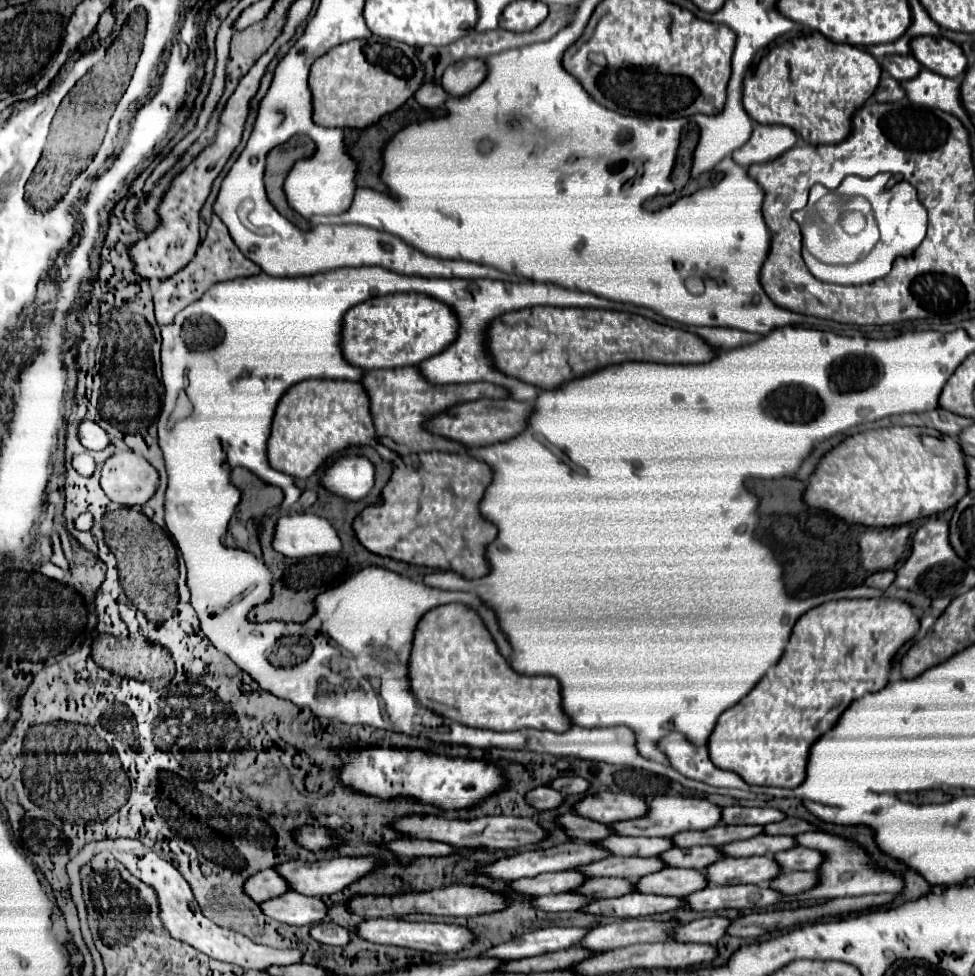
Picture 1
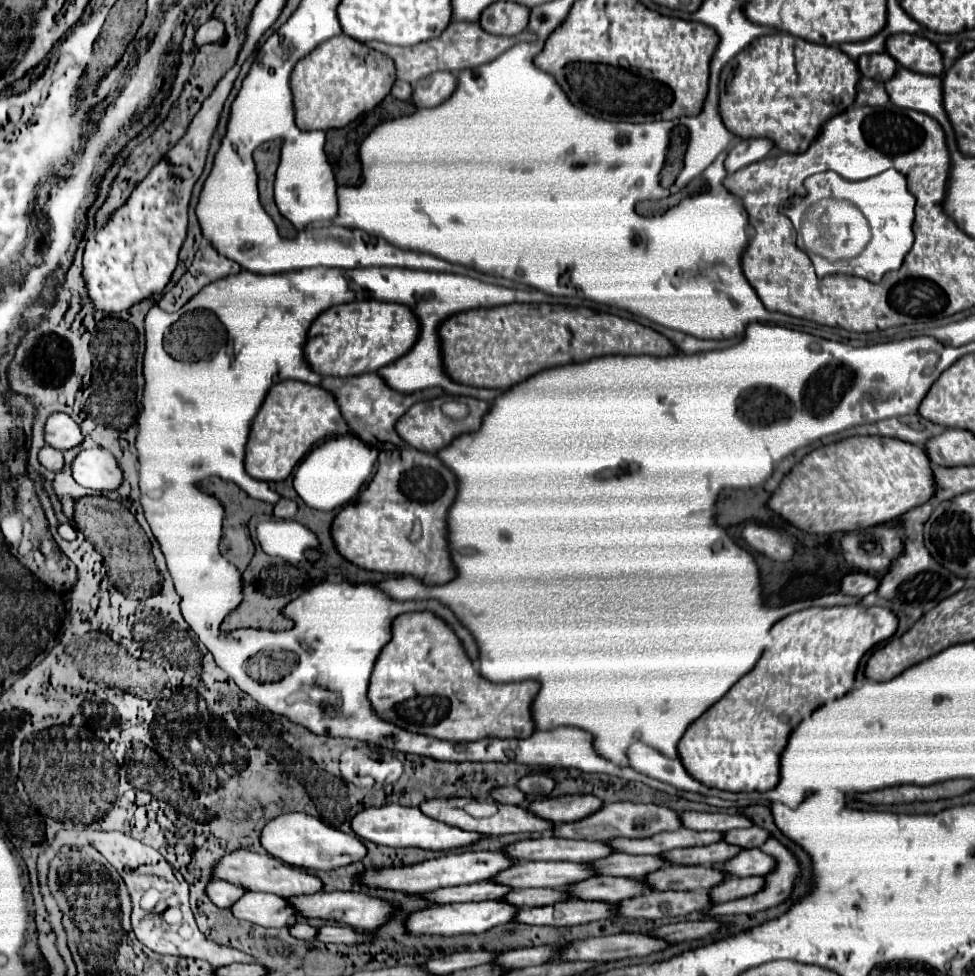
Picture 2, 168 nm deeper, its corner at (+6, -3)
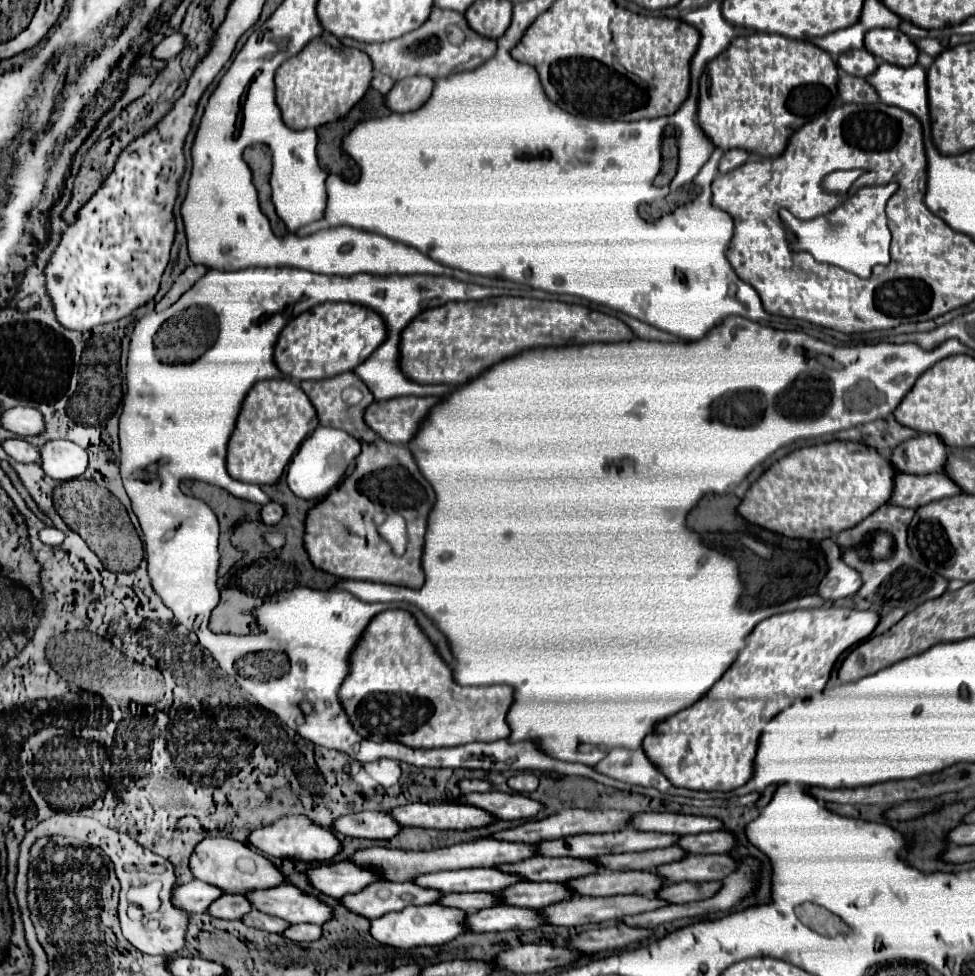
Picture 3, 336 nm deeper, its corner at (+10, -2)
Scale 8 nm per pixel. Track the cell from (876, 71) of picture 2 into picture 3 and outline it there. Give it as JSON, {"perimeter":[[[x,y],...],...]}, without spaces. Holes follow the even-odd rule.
{"perimeter":[[[852,50],[852,52],[846,52],[846,54],[838,56],[838,66],[842,66],[842,70],[848,72],[848,74],[852,74],[852,72],[868,72],[868,74],[852,74],[852,76],[866,78],[866,76],[876,72],[878,62],[868,50]]]}

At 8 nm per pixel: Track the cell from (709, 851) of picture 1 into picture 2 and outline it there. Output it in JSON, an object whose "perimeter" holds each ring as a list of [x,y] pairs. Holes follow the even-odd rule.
{"perimeter":[[[612,853],[610,857],[602,857],[602,861],[592,861],[590,865],[598,865],[598,875],[644,877],[644,875],[664,867],[664,859],[658,855]]]}

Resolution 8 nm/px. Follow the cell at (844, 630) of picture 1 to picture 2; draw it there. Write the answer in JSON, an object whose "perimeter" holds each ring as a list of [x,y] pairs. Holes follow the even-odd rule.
{"perimeter":[[[860,605],[830,607],[830,609],[826,609],[826,607],[810,607],[810,609],[796,611],[796,613],[792,613],[792,615],[786,615],[784,619],[776,621],[774,627],[770,629],[772,641],[770,641],[770,645],[768,645],[768,651],[764,649],[764,653],[762,653],[762,657],[758,659],[758,663],[754,665],[754,669],[752,669],[750,673],[746,673],[738,683],[734,683],[734,687],[730,687],[730,691],[728,691],[720,701],[716,701],[712,707],[708,707],[708,709],[686,729],[686,733],[684,733],[682,739],[678,741],[678,757],[682,757],[682,765],[686,765],[686,769],[690,769],[690,773],[692,773],[692,777],[698,777],[698,781],[700,781],[702,785],[706,785],[706,787],[716,787],[716,789],[734,791],[734,793],[738,793],[738,791],[768,791],[768,789],[774,789],[776,783],[778,783],[778,779],[780,779],[780,765],[778,765],[780,753],[782,753],[782,749],[786,747],[786,741],[788,741],[790,731],[792,731],[794,725],[798,723],[798,719],[794,719],[792,715],[798,713],[798,711],[810,713],[810,711],[818,709],[818,707],[822,705],[822,701],[838,699],[838,697],[842,697],[844,693],[848,693],[850,687],[852,687],[852,681],[854,681],[856,667],[858,667],[860,659],[864,657],[864,653],[866,653],[868,649],[872,649],[876,643],[880,643],[880,641],[892,637],[892,635],[896,633],[896,629],[898,629],[898,619],[896,619],[896,615],[894,615],[890,609],[886,609],[886,607],[860,607]]]}

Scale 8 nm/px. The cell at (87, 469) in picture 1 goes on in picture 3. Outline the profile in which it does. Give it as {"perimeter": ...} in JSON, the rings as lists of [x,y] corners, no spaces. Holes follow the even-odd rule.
{"perimeter":[[[14,438],[14,440],[6,440],[4,442],[4,450],[16,460],[16,462],[38,462],[40,460],[40,450],[32,444],[28,444],[22,438]]]}

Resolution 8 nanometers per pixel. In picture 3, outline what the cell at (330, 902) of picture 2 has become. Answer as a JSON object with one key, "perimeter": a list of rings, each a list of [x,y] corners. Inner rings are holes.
{"perimeter":[[[284,884],[282,888],[268,892],[252,892],[250,900],[256,910],[278,916],[290,924],[312,922],[322,926],[334,918],[334,908],[292,884]]]}

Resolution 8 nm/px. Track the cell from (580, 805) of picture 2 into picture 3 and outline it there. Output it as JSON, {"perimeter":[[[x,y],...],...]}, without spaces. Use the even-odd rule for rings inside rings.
{"perimeter":[[[484,792],[484,794],[466,794],[460,802],[474,804],[482,810],[488,810],[500,820],[528,820],[536,818],[544,806],[524,794],[504,794],[504,792]]]}

